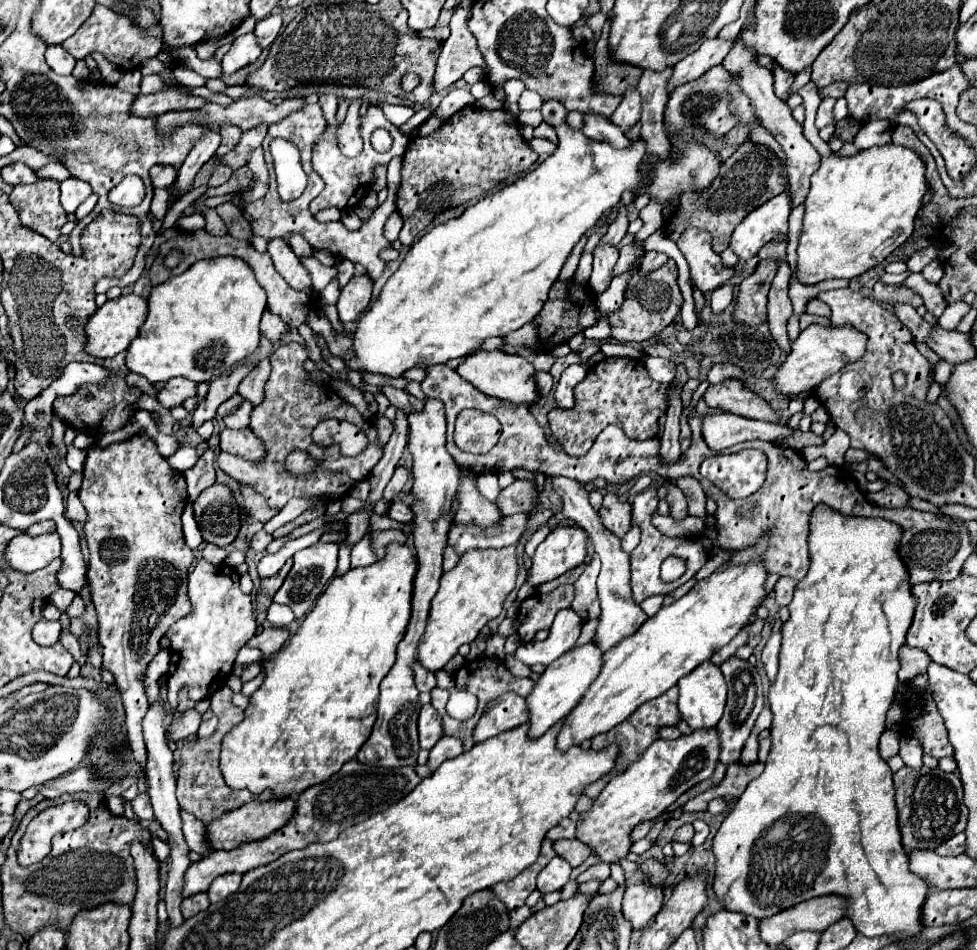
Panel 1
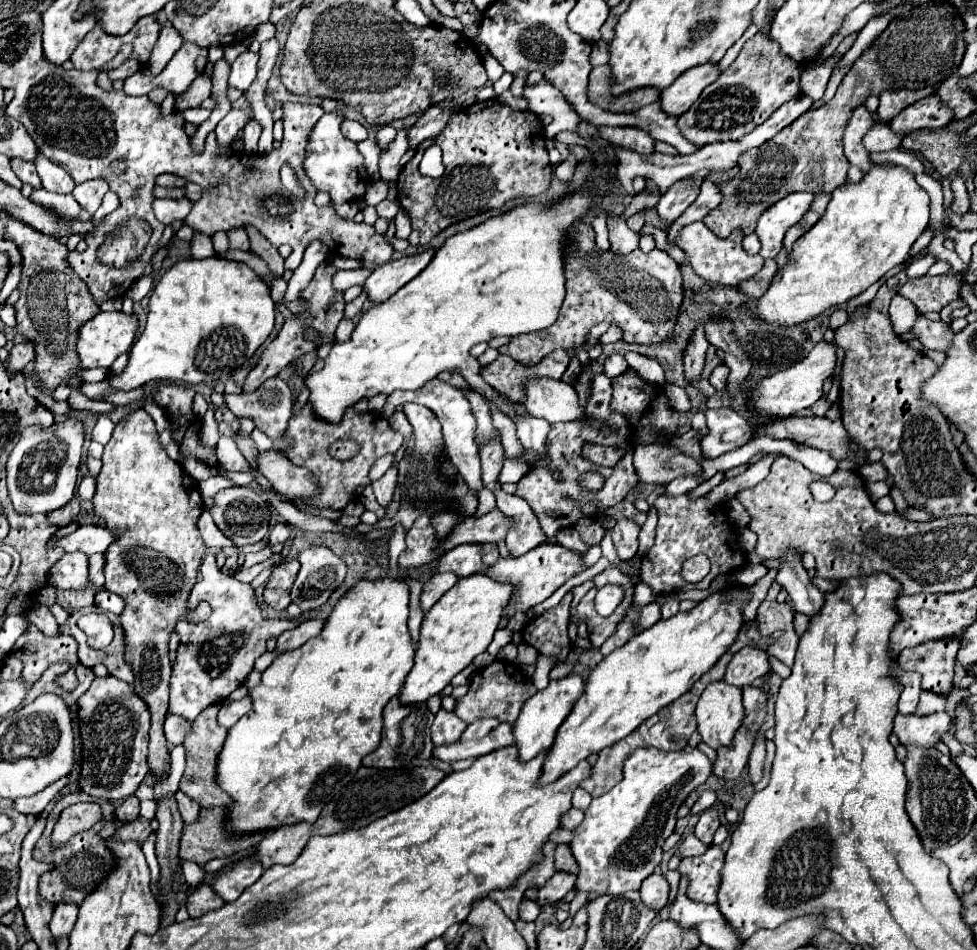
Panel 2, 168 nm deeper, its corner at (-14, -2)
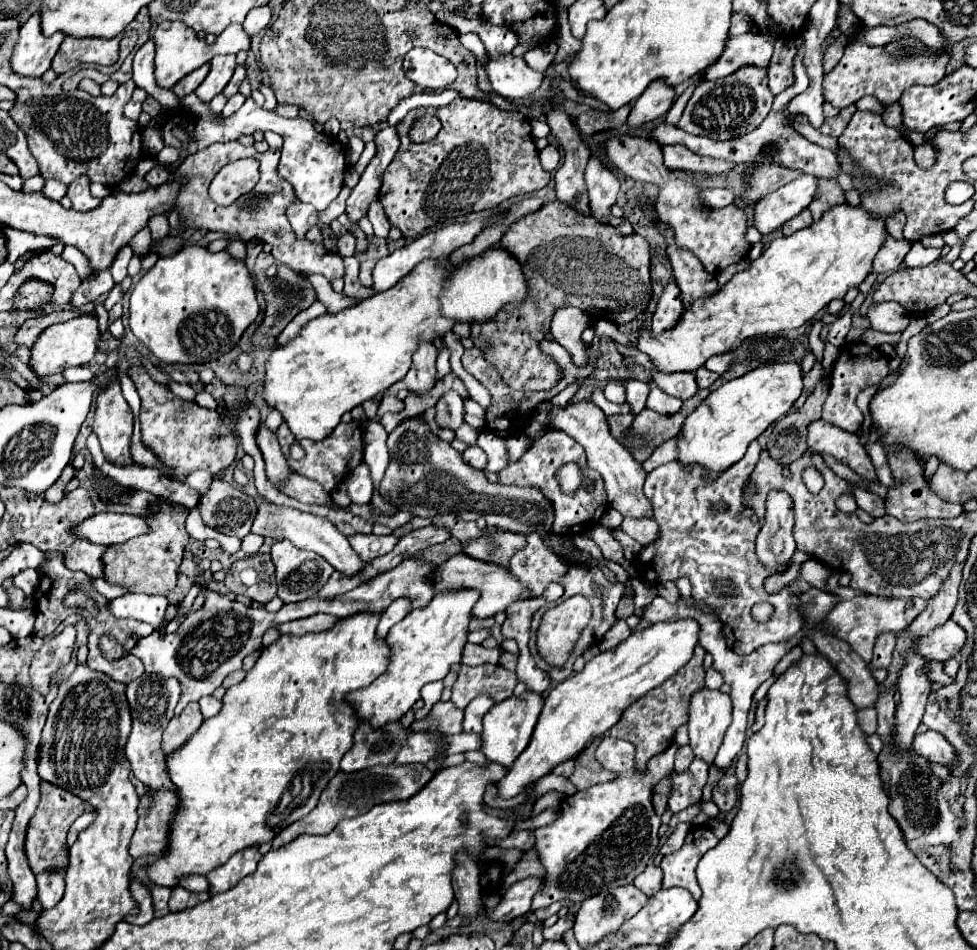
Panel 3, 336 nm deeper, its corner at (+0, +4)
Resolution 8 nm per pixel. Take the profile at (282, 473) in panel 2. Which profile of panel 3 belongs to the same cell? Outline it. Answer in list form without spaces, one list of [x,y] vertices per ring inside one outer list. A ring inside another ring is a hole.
[[[298,473],[290,475],[288,483],[282,487],[282,493],[298,499],[300,503],[308,503],[308,505],[324,505],[324,507],[332,505],[330,493],[324,493],[320,483],[316,483],[312,479],[306,479]]]

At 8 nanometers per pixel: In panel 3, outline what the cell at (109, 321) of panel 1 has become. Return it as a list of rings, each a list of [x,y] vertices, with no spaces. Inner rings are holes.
[[[82,315],[78,319],[72,319],[72,321],[66,321],[60,325],[52,325],[48,329],[44,329],[38,335],[38,339],[34,341],[34,345],[30,349],[28,367],[38,377],[46,377],[46,375],[54,375],[54,373],[62,373],[68,367],[86,365],[96,355],[96,339],[98,337],[100,337],[98,319],[94,315]]]

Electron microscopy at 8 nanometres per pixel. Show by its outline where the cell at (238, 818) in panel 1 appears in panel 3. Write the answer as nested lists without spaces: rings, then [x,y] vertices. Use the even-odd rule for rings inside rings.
[[[158,789],[140,797],[138,827],[130,841],[130,855],[154,855],[160,857],[168,843],[168,823],[178,807],[178,795],[174,791]]]

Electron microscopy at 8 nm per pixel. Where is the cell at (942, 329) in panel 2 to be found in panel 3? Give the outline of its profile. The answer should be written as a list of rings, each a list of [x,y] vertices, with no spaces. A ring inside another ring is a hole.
[[[894,301],[872,303],[868,309],[870,327],[882,333],[898,333],[908,327],[908,317],[904,307],[896,305]]]

